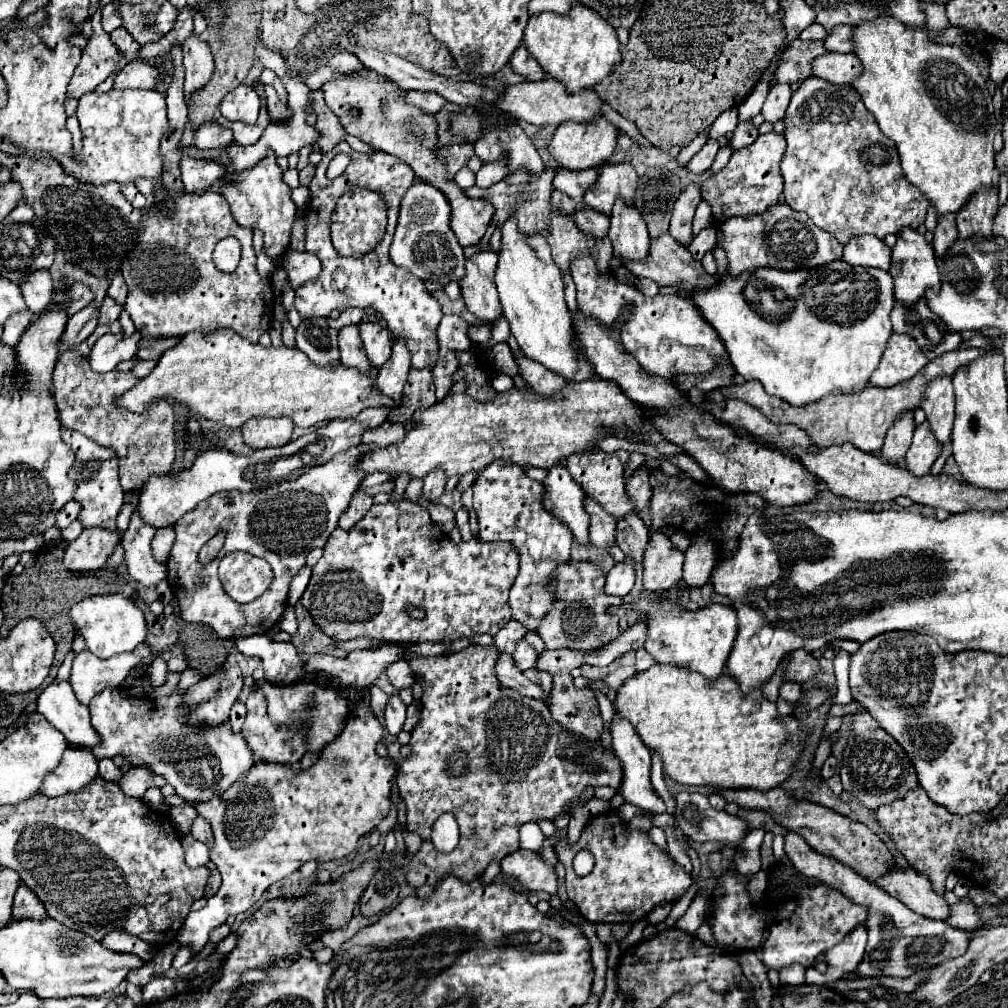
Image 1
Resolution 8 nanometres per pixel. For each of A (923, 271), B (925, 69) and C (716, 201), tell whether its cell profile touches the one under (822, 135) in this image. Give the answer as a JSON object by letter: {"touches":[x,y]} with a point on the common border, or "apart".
{"A":{"touches":[906,227]},"B":{"touches":[892,141]},"C":{"touches":[779,166]}}

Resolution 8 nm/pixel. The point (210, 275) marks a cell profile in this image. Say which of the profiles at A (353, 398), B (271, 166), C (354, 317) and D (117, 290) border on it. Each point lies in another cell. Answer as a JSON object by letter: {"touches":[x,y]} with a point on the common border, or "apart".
{"A":{"touches":[221,329]},"B":{"touches":[232,214]},"C":"apart","D":{"touches":[126,287]}}

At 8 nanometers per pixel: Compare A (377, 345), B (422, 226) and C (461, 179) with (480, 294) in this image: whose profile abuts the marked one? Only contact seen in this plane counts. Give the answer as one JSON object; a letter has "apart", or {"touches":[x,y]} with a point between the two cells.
{"A":"apart","B":{"touches":[464,271]},"C":"apart"}

